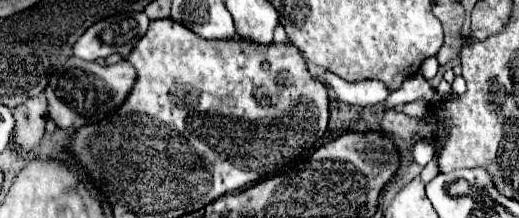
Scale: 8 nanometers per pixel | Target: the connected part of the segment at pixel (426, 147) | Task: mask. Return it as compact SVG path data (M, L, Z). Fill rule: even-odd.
M427 140L418 141L413 148L414 161L420 166L425 166L434 156L434 145Z

